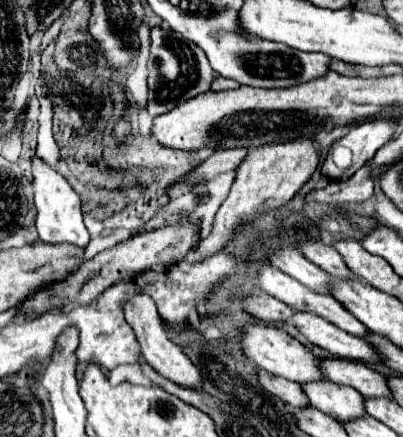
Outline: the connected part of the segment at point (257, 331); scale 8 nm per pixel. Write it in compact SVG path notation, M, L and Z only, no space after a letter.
M247 325L243 329L243 353L259 367L265 369L277 377L295 381L299 385L303 383L311 383L311 381L323 381L323 373L321 373L321 365L319 365L319 357L307 349L303 343L299 343L297 339L293 339L291 335L287 335L281 329L275 327L267 327L267 325Z

